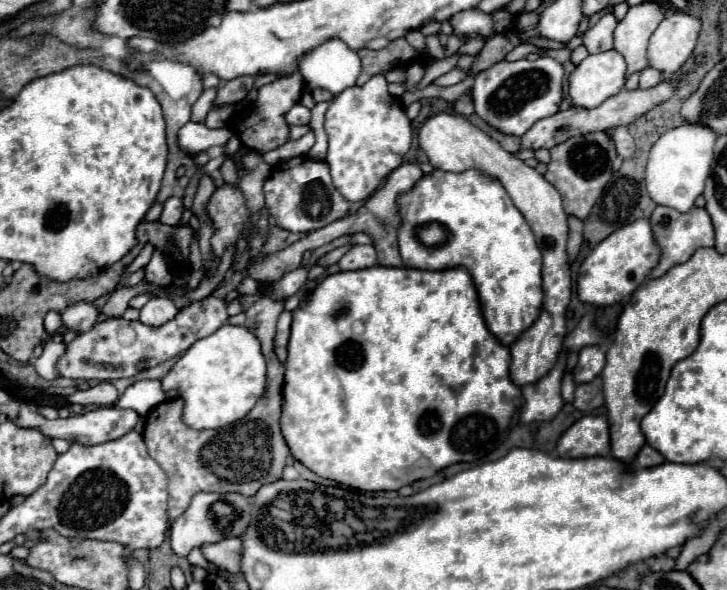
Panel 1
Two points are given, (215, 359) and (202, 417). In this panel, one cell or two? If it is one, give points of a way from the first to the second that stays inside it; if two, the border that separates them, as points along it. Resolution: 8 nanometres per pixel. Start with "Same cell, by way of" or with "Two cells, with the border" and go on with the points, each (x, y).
Same cell, by way of (202, 359), (197, 406)

